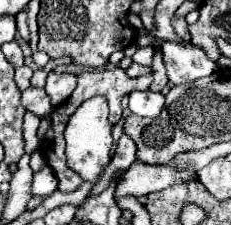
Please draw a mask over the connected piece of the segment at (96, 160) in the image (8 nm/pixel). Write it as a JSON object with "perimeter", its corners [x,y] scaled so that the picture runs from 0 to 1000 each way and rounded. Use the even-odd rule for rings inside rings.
{"perimeter":[[[411,427],[381,440],[316,502],[316,520],[290,547],[281,573],[281,627],[290,627],[290,724],[299,742],[316,742],[368,804],[420,804],[446,742],[472,724],[481,707],[481,644],[489,644],[489,609],[481,609],[481,547],[468,529],[472,484],[463,444],[446,427]]]}

